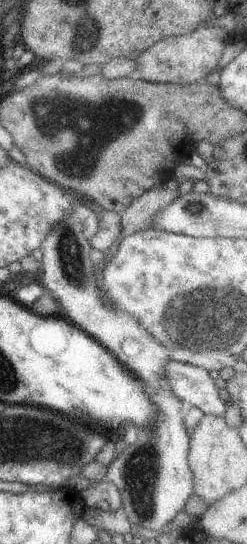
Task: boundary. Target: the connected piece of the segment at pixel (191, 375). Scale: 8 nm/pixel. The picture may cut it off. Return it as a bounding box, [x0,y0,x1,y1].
[164,361,225,416]

